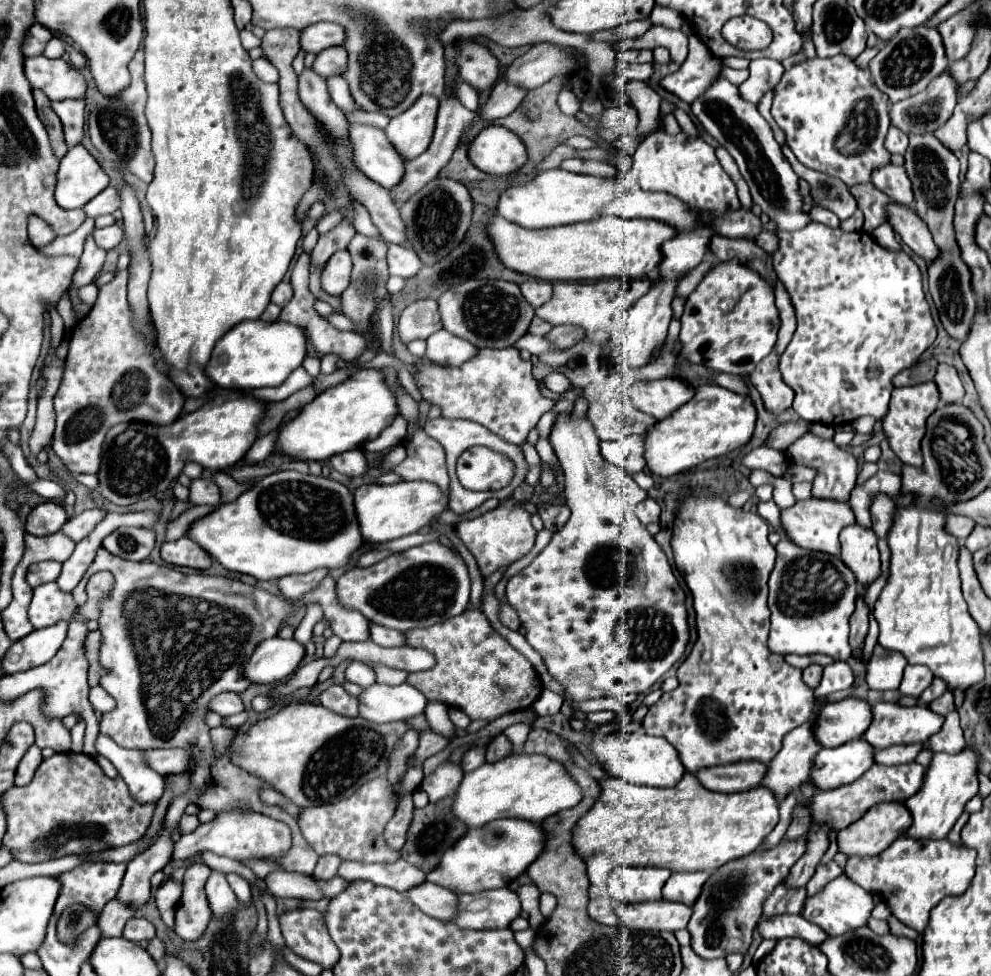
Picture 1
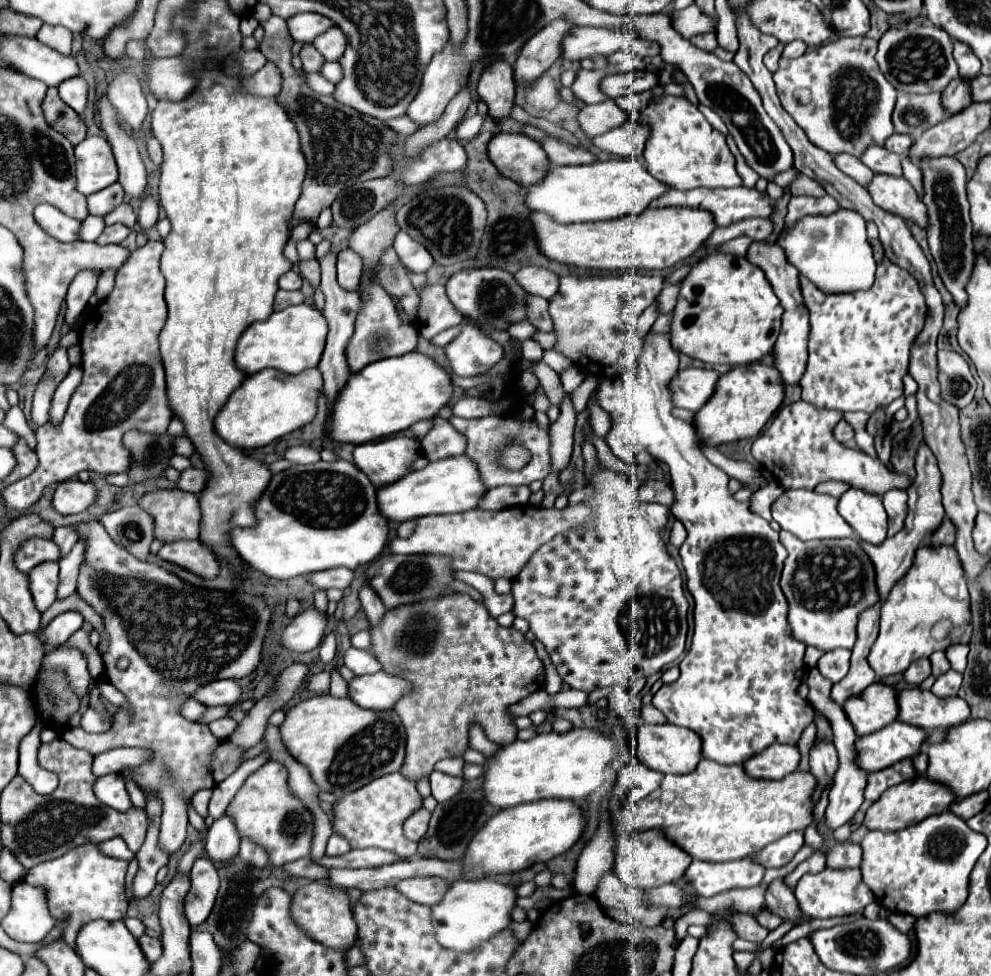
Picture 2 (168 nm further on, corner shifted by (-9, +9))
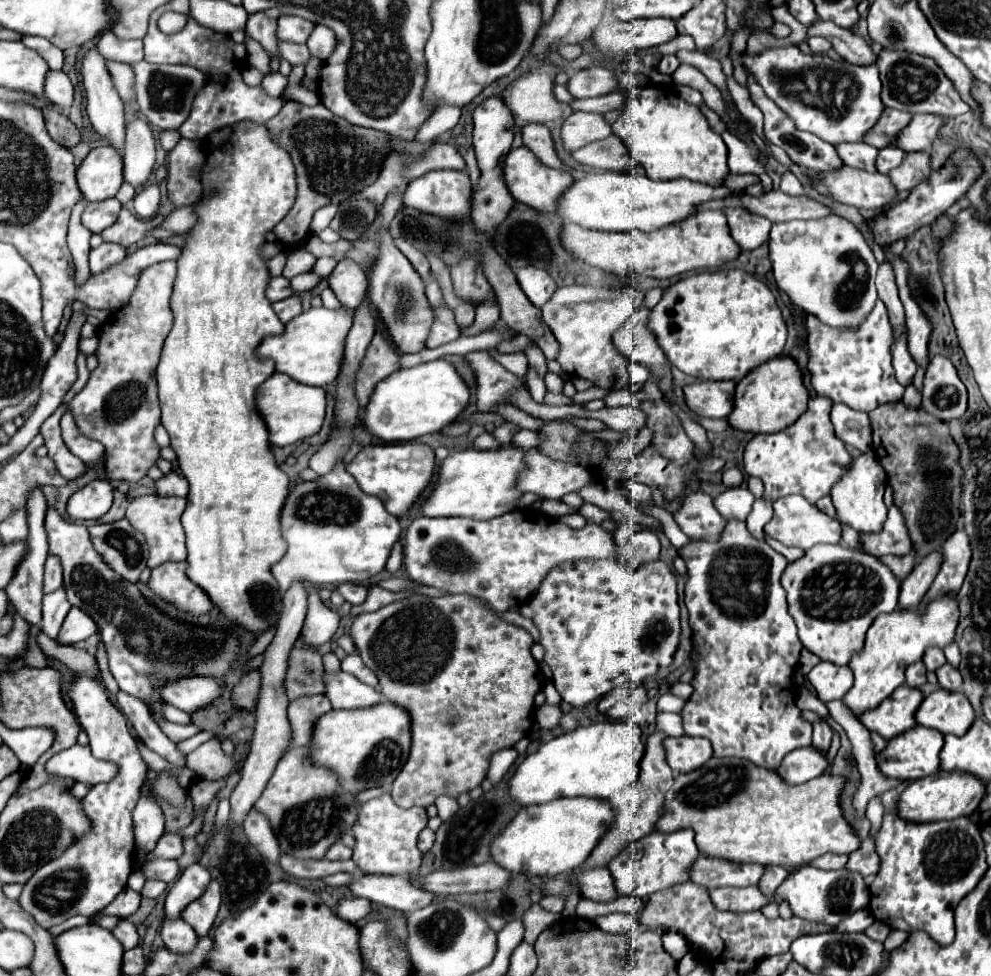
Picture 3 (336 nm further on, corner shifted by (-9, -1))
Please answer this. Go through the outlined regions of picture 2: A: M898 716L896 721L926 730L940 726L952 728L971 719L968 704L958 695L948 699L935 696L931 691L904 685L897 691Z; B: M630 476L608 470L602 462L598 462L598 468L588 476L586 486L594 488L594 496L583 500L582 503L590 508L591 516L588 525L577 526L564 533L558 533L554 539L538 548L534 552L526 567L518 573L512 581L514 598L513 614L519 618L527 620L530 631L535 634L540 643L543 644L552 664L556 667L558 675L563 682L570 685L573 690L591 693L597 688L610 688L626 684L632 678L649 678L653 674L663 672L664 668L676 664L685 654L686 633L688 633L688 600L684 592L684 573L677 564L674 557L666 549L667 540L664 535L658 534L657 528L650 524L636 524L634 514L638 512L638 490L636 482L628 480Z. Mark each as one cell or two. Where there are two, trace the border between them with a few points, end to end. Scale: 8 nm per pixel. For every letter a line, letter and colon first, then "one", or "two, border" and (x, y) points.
A: one
B: one

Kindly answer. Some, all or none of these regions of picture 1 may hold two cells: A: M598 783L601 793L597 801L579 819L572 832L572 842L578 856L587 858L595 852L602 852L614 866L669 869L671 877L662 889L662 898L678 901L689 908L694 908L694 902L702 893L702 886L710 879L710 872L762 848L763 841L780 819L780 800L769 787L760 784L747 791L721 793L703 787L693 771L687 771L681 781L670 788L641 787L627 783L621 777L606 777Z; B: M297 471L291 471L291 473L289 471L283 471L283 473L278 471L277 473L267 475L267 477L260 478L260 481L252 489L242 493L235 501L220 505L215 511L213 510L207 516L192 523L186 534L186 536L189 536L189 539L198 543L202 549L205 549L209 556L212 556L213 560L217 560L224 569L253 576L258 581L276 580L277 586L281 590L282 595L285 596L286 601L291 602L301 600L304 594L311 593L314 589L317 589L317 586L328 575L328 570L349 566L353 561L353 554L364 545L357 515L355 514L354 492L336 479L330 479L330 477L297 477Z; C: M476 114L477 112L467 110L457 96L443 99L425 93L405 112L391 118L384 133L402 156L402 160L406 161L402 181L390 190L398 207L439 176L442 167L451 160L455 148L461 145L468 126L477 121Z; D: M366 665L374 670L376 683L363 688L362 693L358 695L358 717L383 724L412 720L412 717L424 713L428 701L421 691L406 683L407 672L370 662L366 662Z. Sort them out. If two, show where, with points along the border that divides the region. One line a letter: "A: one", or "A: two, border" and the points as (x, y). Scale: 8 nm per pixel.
A: two, border (709, 872), (695, 870), (677, 871), (671, 874)
B: two, border (328, 569), (317, 567), (304, 573), (287, 574), (276, 580)
C: two, border (440, 98), (430, 143), (419, 156), (415, 156), (406, 162)
D: two, border (376, 682), (387, 684), (405, 682)

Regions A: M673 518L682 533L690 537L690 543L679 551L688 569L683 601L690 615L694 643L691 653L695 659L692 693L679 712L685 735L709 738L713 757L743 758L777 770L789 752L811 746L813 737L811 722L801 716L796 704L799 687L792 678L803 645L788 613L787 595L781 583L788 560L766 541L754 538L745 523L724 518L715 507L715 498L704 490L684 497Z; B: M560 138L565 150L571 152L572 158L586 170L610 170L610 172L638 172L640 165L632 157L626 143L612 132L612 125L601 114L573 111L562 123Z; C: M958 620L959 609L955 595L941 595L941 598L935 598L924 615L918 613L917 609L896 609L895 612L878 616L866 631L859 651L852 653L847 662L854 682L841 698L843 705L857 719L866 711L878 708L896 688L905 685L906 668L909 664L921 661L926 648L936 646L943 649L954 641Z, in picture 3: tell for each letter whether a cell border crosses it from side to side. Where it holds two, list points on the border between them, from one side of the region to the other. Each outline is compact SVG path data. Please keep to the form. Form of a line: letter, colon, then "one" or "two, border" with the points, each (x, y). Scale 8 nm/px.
A: two, border (727, 519), (724, 531), (718, 540), (711, 542), (690, 539)
B: two, border (613, 133), (601, 139), (590, 141), (571, 152)
C: one

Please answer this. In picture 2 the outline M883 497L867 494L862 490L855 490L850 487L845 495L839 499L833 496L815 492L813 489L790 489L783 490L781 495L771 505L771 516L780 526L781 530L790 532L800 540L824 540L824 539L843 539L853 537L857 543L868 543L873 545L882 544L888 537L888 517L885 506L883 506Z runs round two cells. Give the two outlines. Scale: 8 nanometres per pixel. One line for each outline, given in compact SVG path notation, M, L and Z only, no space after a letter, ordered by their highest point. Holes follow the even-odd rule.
M850 487L837 499L840 516L853 528L857 543L882 544L888 537L888 517L883 497Z
M813 489L783 490L771 505L771 516L781 526L781 530L786 530L804 541L843 539L854 535L853 528L838 513L837 498Z

